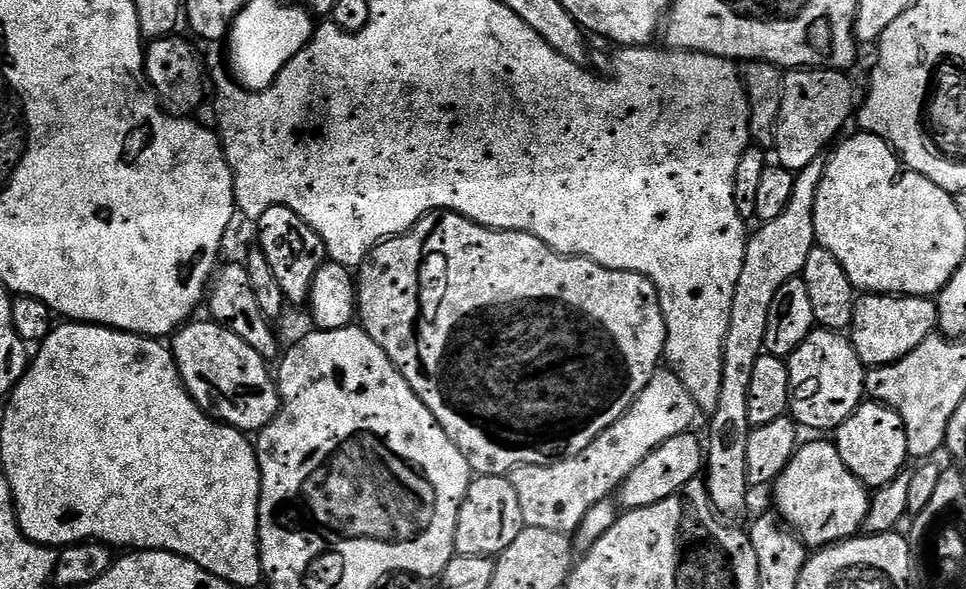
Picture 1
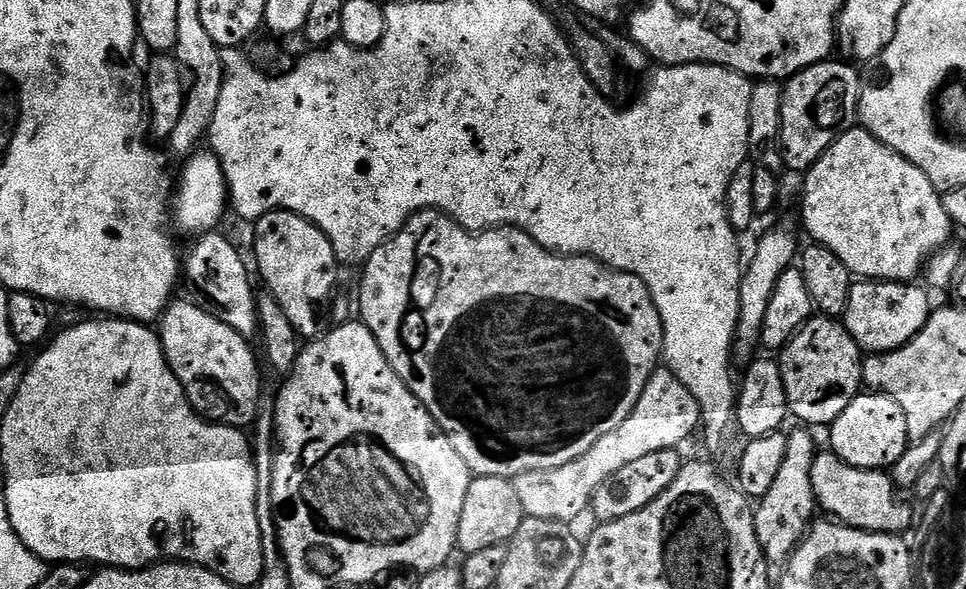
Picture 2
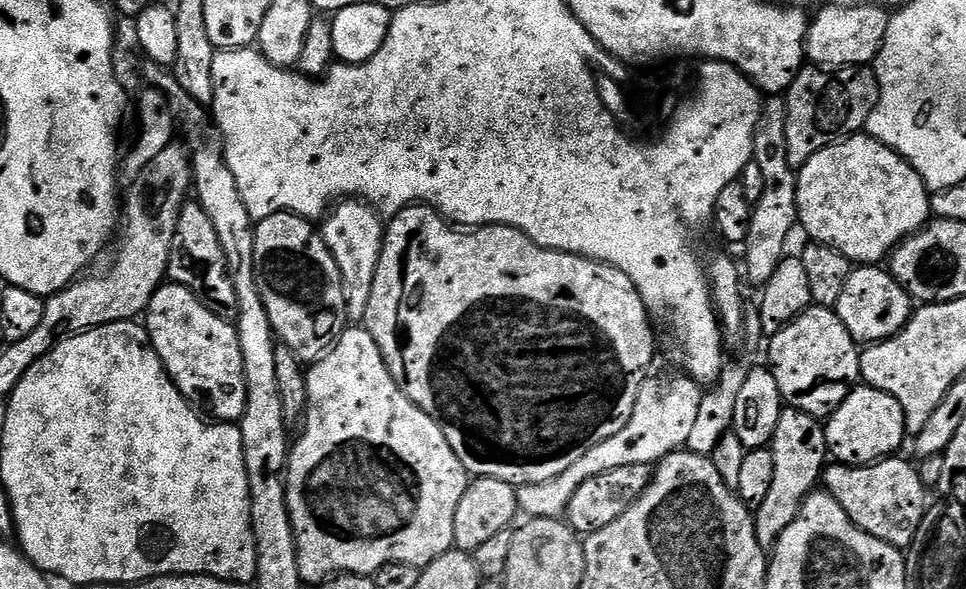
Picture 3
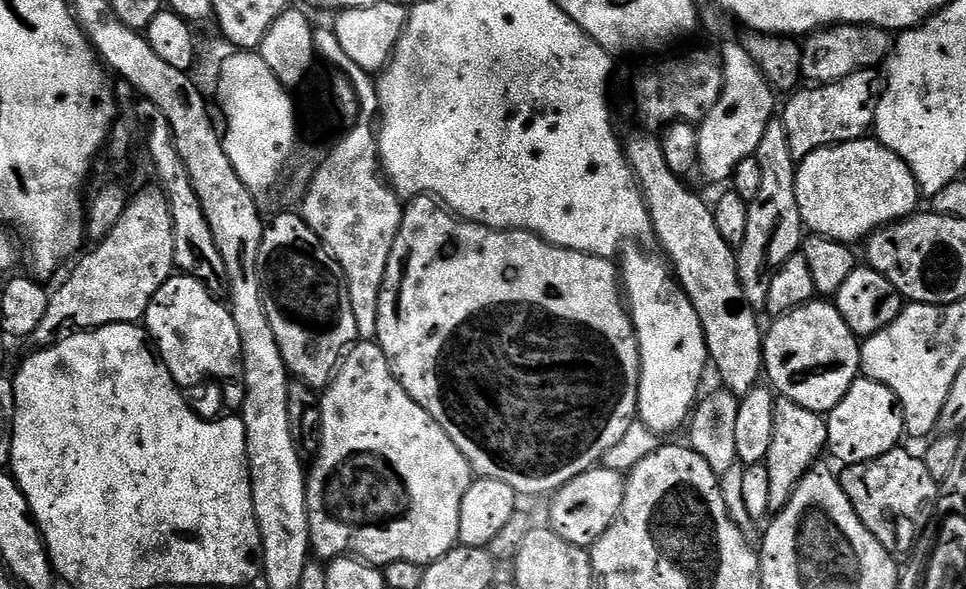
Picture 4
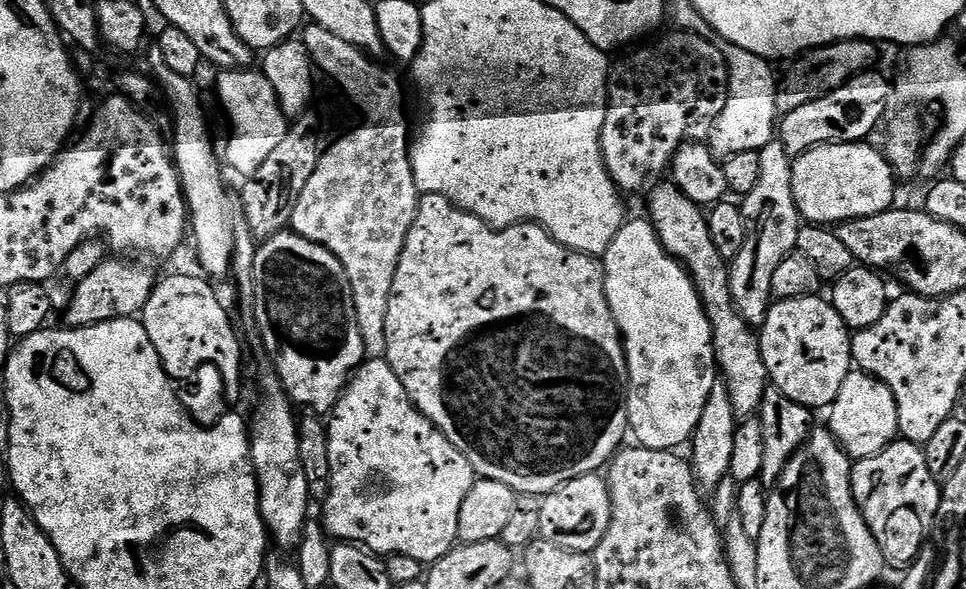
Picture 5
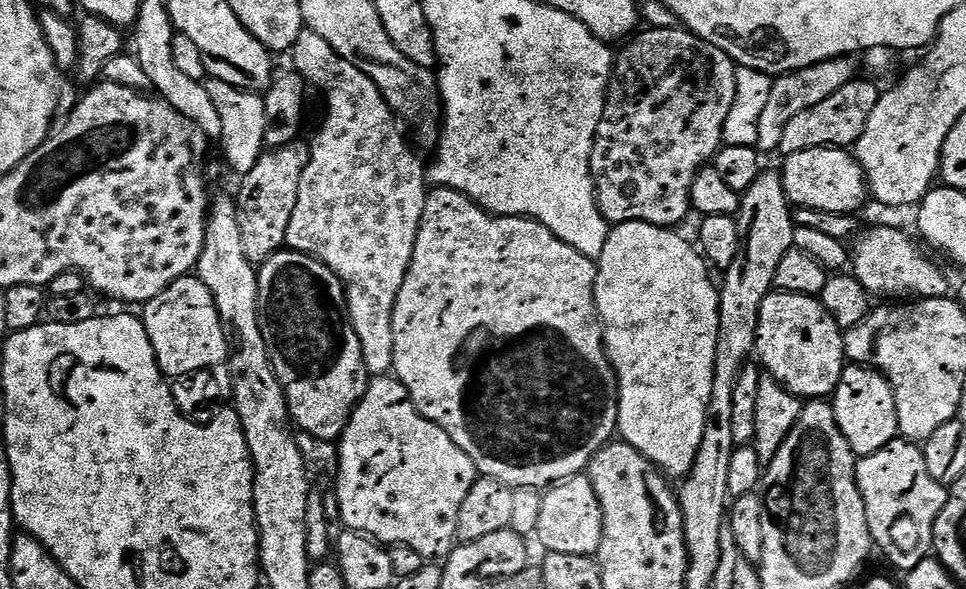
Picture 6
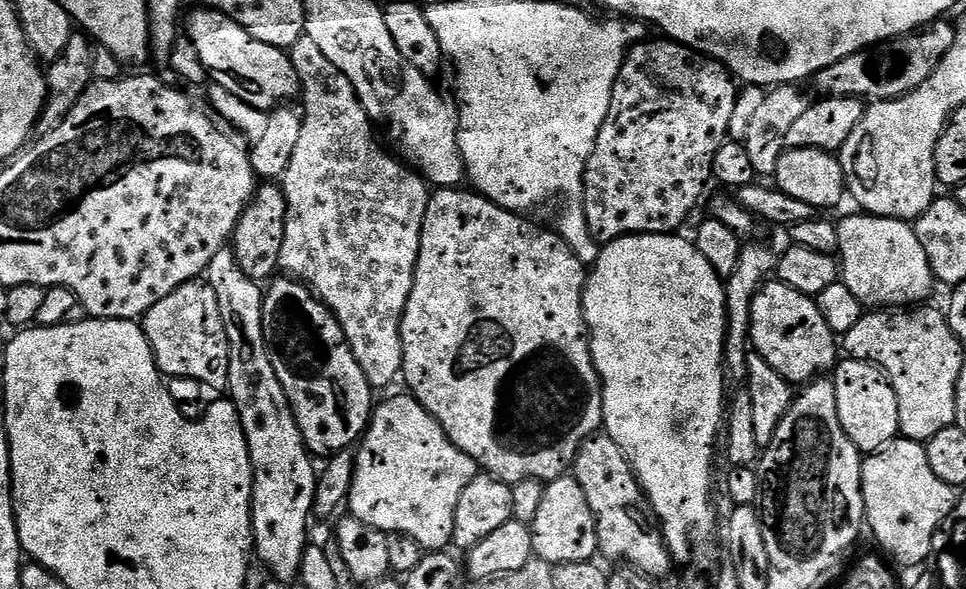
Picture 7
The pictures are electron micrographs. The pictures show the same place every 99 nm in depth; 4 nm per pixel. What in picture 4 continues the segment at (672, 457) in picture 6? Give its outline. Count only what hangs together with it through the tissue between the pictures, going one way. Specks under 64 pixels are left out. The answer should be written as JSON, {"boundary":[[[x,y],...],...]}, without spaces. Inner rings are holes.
{"boundary":[[[629,247],[623,253],[624,261],[618,264],[622,292],[640,346],[636,411],[639,423],[664,438],[667,432],[676,432],[689,423],[701,395],[704,367],[707,369],[710,364],[708,347],[702,322],[698,314],[694,314],[694,306],[680,287],[680,281],[663,263],[660,265],[654,257],[636,248],[639,247]]]}

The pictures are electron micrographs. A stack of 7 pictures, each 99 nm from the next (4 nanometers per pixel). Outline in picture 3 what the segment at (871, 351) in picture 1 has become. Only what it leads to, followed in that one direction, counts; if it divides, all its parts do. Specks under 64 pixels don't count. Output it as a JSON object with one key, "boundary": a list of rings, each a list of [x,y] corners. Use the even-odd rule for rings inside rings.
{"boundary":[[[880,266],[853,267],[834,309],[842,326],[846,326],[860,346],[877,344],[880,340],[897,336],[907,326],[914,311],[911,294],[901,286],[900,281],[893,278],[891,271],[884,269],[883,272],[882,269]]]}

